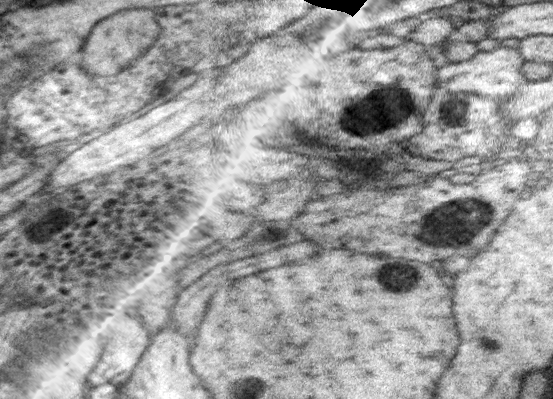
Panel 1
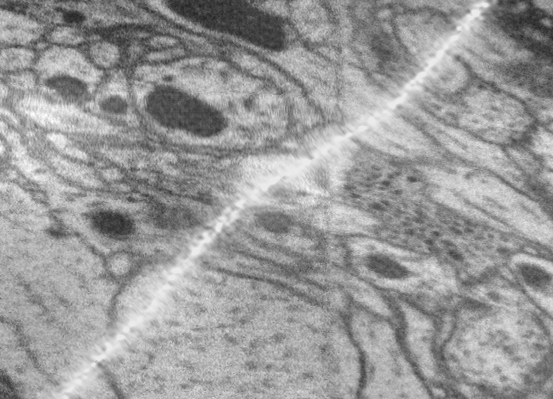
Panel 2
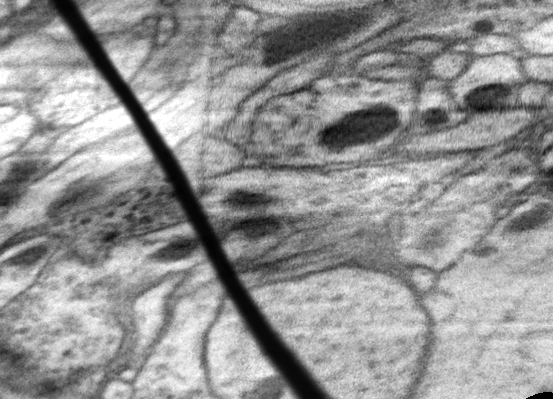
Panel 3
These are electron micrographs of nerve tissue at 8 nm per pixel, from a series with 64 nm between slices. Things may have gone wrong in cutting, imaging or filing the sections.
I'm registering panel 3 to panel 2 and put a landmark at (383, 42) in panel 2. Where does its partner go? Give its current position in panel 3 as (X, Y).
(166, 54)

